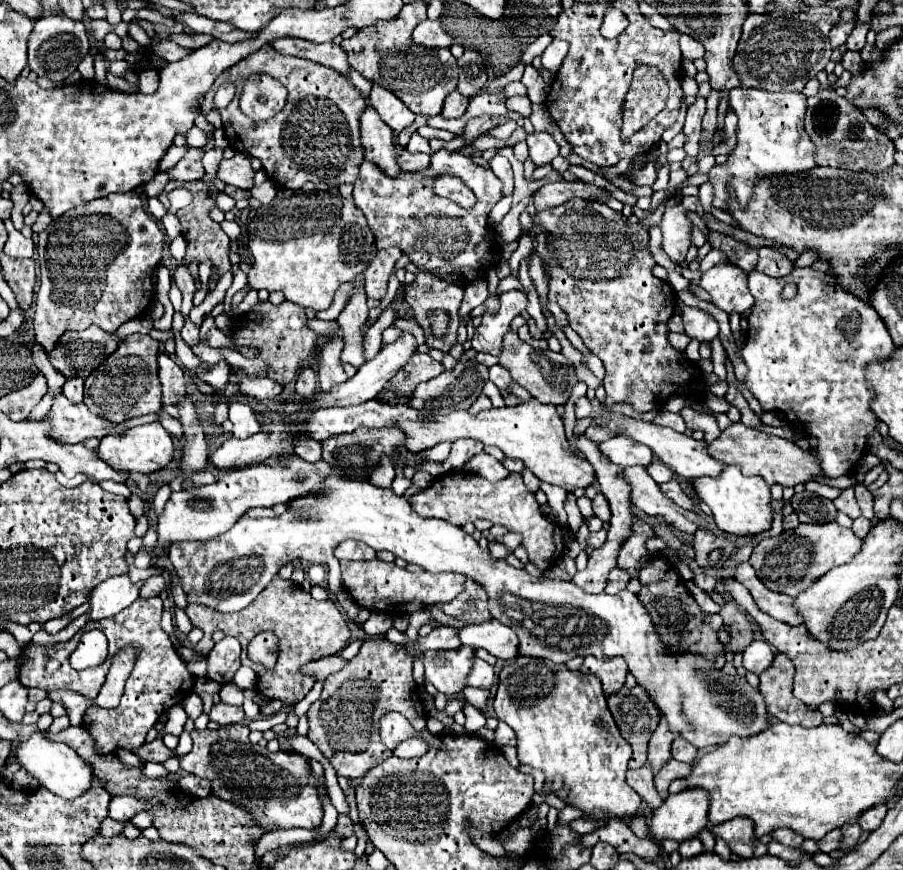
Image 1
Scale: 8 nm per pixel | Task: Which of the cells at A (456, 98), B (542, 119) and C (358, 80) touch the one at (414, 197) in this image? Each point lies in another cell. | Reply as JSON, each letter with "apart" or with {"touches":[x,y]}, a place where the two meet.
{"A":"apart","B":"apart","C":"apart"}

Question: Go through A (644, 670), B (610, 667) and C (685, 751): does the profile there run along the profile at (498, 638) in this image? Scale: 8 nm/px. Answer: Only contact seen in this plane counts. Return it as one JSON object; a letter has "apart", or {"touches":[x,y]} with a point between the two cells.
{"A":{"touches":[510,628]},"B":"apart","C":"apart"}

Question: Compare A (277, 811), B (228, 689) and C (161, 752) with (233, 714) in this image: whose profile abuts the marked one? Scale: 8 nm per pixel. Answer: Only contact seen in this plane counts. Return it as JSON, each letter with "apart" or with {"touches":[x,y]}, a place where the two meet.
{"A":{"touches":[234,723]},"B":{"touches":[230,704]},"C":"apart"}

